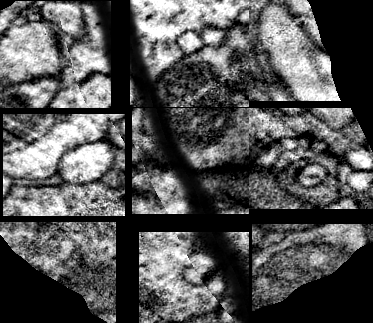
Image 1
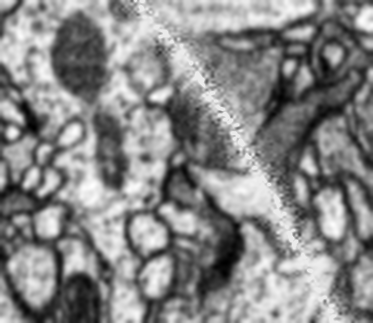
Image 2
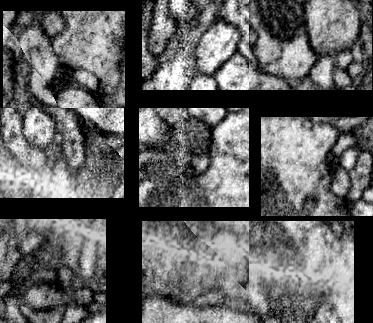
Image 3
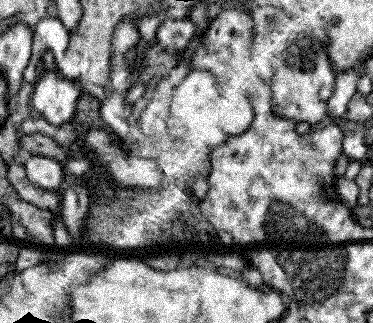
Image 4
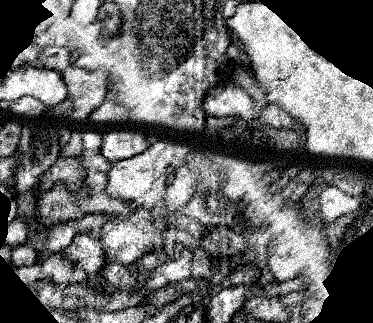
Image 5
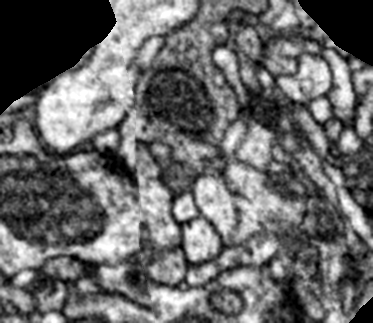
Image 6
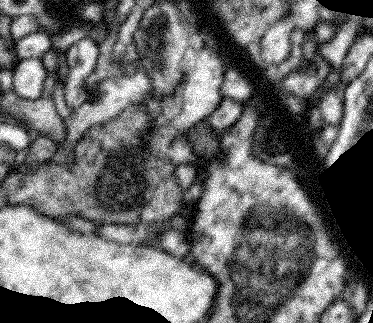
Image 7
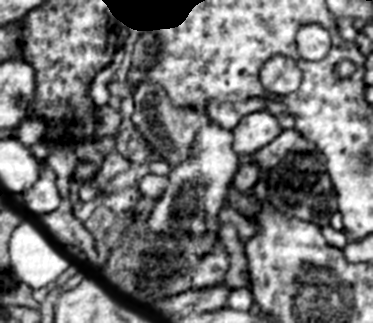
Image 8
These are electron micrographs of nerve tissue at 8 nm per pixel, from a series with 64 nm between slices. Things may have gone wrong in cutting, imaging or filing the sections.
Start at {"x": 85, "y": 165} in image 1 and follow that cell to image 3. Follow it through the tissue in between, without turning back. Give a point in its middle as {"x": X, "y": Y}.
{"x": 216, "y": 46}

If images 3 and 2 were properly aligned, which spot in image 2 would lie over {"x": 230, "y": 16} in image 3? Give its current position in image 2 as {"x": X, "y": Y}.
{"x": 149, "y": 295}

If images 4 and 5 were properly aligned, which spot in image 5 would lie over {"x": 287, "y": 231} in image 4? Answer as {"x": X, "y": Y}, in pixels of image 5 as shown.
{"x": 157, "y": 52}

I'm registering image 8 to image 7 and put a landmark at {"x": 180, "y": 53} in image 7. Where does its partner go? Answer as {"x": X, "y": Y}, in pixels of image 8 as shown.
{"x": 183, "y": 122}

